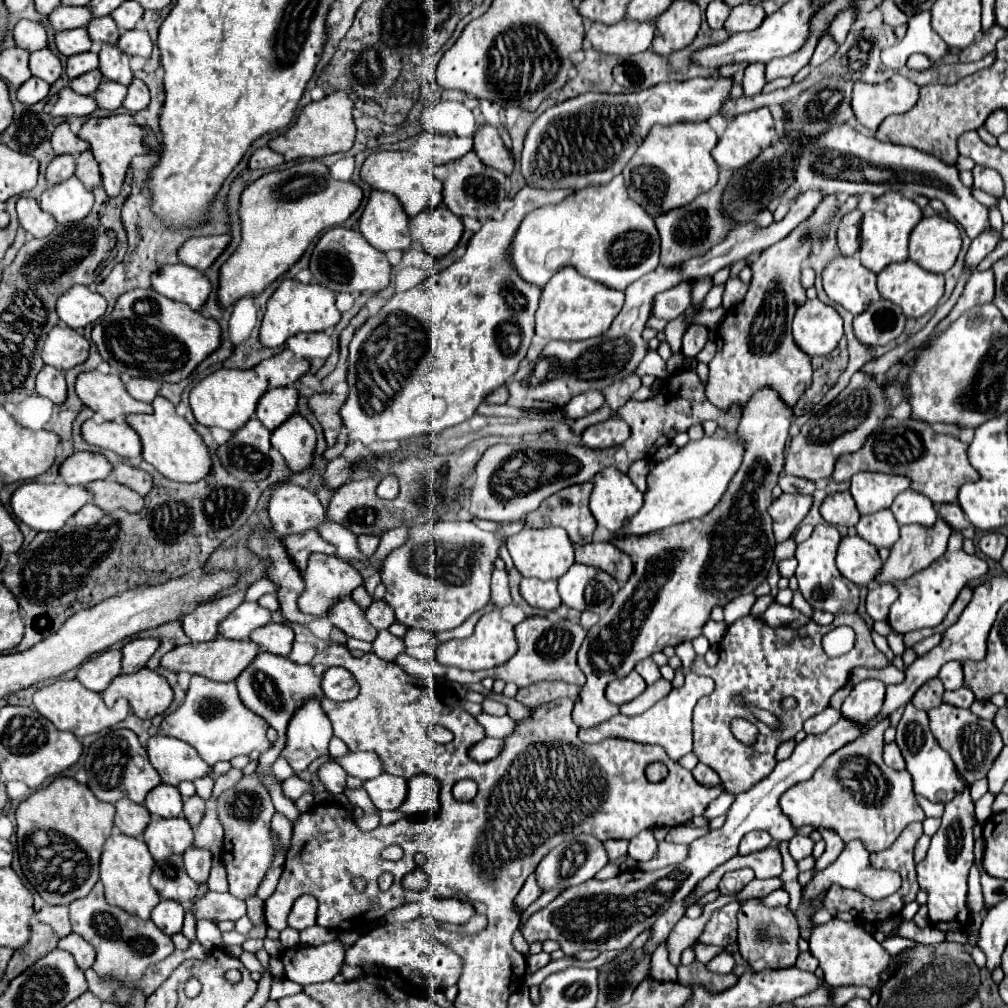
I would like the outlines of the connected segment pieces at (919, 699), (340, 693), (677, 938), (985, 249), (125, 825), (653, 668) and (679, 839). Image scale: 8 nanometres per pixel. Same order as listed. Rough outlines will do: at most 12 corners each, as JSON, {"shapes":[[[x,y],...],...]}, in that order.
{"shapes":[[[932,678],[914,696],[918,710],[932,710],[942,704],[944,686]],[[328,668],[324,696],[346,702],[358,696],[356,678],[344,668]],[[720,896],[698,920],[684,916],[668,936],[669,961],[680,964],[682,950],[698,940],[710,912],[732,902]],[[988,230],[972,240],[964,268],[970,272],[994,250],[998,232]],[[128,798],[118,800],[114,826],[142,836],[150,812]],[[652,658],[636,664],[636,670],[646,684],[660,680],[660,670]],[[710,826],[672,827],[665,840],[688,844],[710,832]]]}

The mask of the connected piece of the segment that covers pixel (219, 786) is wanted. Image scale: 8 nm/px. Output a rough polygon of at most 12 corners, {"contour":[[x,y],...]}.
{"contour":[[230,768],[226,774],[216,776],[210,800],[220,792],[232,788],[242,770]]}

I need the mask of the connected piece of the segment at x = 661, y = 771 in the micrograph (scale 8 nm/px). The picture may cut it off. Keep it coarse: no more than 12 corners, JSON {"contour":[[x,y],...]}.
{"contour":[[662,762],[646,768],[650,782],[660,782],[668,776],[668,768]]}

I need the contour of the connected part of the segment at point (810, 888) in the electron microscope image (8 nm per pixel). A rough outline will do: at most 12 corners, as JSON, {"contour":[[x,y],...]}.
{"contour":[[860,840],[820,870],[804,898],[845,884],[879,900],[901,886],[898,872],[872,870]]}

